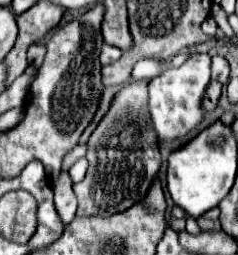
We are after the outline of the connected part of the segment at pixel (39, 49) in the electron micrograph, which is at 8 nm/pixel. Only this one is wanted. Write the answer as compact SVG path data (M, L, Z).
M44 43L32 45L32 47L28 49L28 63L30 63L32 67L38 67L38 65L42 65L44 55L46 55L46 45L44 45Z

